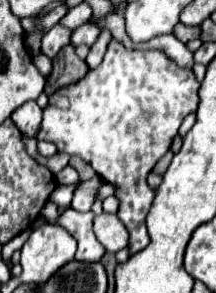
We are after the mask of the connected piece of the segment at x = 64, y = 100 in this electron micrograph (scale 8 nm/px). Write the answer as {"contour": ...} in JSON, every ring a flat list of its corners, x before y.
{"contour":[[112,39,100,67,86,73,84,79,70,87,62,87,50,95,48,107,44,109,42,127,36,135,38,141,52,141,58,151,68,155,80,155,86,163,92,163,94,171,106,181,118,187,116,197,120,199,118,217,130,233,130,253,136,253,148,245,146,213,152,205,154,191,148,187,146,177,158,159,166,153,166,141,172,141,190,111,198,107,198,87,190,69,178,67,162,51,130,51]]}

